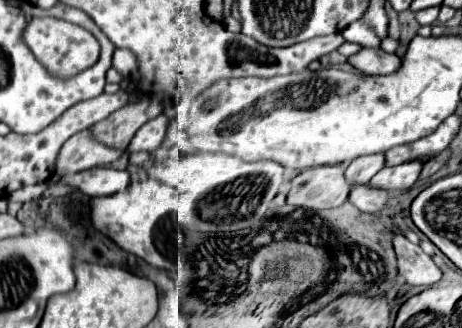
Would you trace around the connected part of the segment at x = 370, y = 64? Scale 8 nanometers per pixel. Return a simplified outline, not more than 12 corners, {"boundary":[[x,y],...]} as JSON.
{"boundary":[[362,47],[348,63],[368,75],[400,67],[394,53]]}

